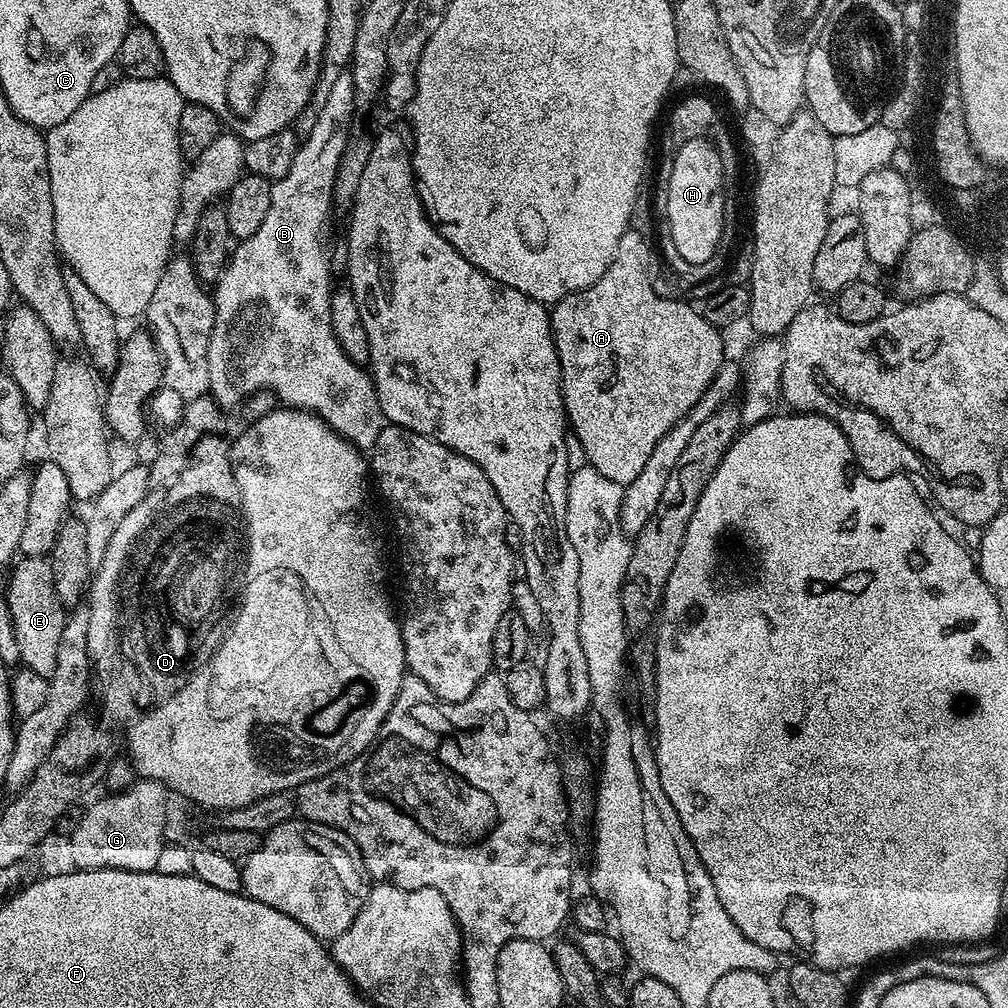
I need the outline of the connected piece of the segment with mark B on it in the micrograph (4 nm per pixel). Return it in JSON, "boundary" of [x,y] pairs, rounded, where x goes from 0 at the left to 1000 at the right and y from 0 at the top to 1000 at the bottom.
{"boundary":[[[342,69],[331,77],[331,85],[327,85],[327,93],[323,93],[323,101],[319,104],[319,110],[313,115],[312,129],[308,129],[308,133],[303,139],[297,140],[297,147],[292,153],[288,169],[285,170],[282,177],[271,182],[270,191],[268,192],[268,209],[264,212],[260,224],[256,224],[256,228],[252,228],[252,232],[248,232],[248,236],[237,239],[231,245],[226,261],[222,263],[222,271],[218,273],[217,278],[212,283],[214,311],[212,312],[212,323],[210,324],[208,343],[206,344],[206,366],[208,367],[206,389],[210,396],[218,402],[219,406],[226,407],[226,405],[236,404],[237,401],[239,404],[252,389],[268,388],[274,392],[275,398],[279,402],[298,405],[301,409],[310,409],[316,417],[324,419],[336,433],[343,435],[351,443],[358,446],[368,446],[375,435],[377,426],[381,424],[383,418],[377,406],[375,391],[366,366],[351,360],[341,350],[339,343],[335,343],[335,335],[331,335],[331,327],[327,323],[327,300],[329,299],[331,283],[329,283],[329,270],[325,267],[325,250],[321,247],[321,225],[325,222],[325,213],[330,213],[331,210],[329,200],[331,177],[335,173],[335,161],[339,161],[339,149],[343,147],[343,141],[351,126],[349,115],[352,116],[353,114],[351,81],[349,80],[348,70]]]}

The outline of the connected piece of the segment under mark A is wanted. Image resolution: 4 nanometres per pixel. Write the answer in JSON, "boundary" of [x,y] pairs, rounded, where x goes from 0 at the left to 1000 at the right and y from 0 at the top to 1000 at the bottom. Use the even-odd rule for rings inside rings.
{"boundary":[[[630,228],[619,230],[611,245],[611,255],[605,260],[601,272],[597,272],[597,276],[593,276],[589,284],[581,284],[581,288],[573,288],[547,303],[546,306],[548,334],[552,340],[552,350],[556,360],[556,385],[560,389],[560,411],[565,422],[565,428],[573,431],[573,438],[577,438],[577,446],[581,446],[581,454],[586,464],[593,466],[593,470],[601,470],[605,478],[613,478],[620,482],[629,478],[633,470],[637,470],[637,462],[641,462],[641,454],[645,454],[645,446],[649,446],[652,438],[683,411],[688,399],[692,399],[692,395],[700,391],[704,379],[708,379],[708,371],[712,371],[712,367],[720,359],[718,337],[714,334],[717,333],[715,326],[700,319],[687,302],[685,304],[675,298],[662,298],[647,287],[647,278],[643,275],[643,261],[647,258],[647,248],[649,252],[648,243],[646,244],[639,239],[637,231]]]}

